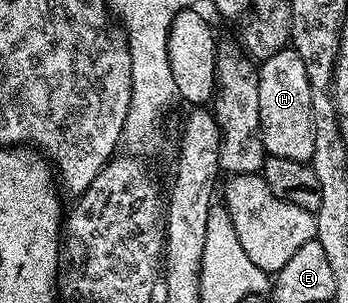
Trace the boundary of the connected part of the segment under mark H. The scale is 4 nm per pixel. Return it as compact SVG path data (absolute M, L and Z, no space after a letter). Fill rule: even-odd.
M292 46L260 60L257 72L259 81L259 125L261 140L266 152L275 157L309 163L315 149L315 129L311 109L311 85L307 81L307 64Z

